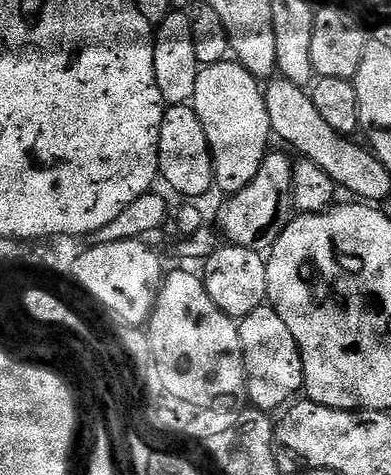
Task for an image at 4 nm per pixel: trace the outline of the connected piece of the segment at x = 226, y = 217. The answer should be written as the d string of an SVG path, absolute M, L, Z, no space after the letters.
M275 151L265 153L258 175L254 175L254 179L250 179L250 183L246 183L242 191L231 194L225 200L228 202L217 211L215 224L227 244L246 247L255 253L267 254L272 244L278 239L278 235L282 235L282 231L292 222L294 161L293 158L287 157L289 156L287 152L284 153L275 153Z

